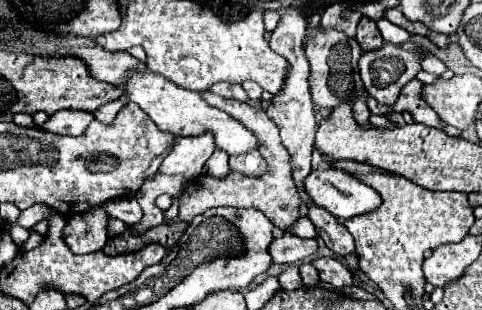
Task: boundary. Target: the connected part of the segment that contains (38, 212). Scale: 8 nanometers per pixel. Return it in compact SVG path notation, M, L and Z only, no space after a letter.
M33 205L31 209L26 209L21 211L21 215L19 215L19 219L17 219L17 223L24 227L25 229L31 229L33 225L36 225L40 221L43 221L45 217L49 217L49 215L53 215L55 211L51 211L51 209L47 209L45 205Z

